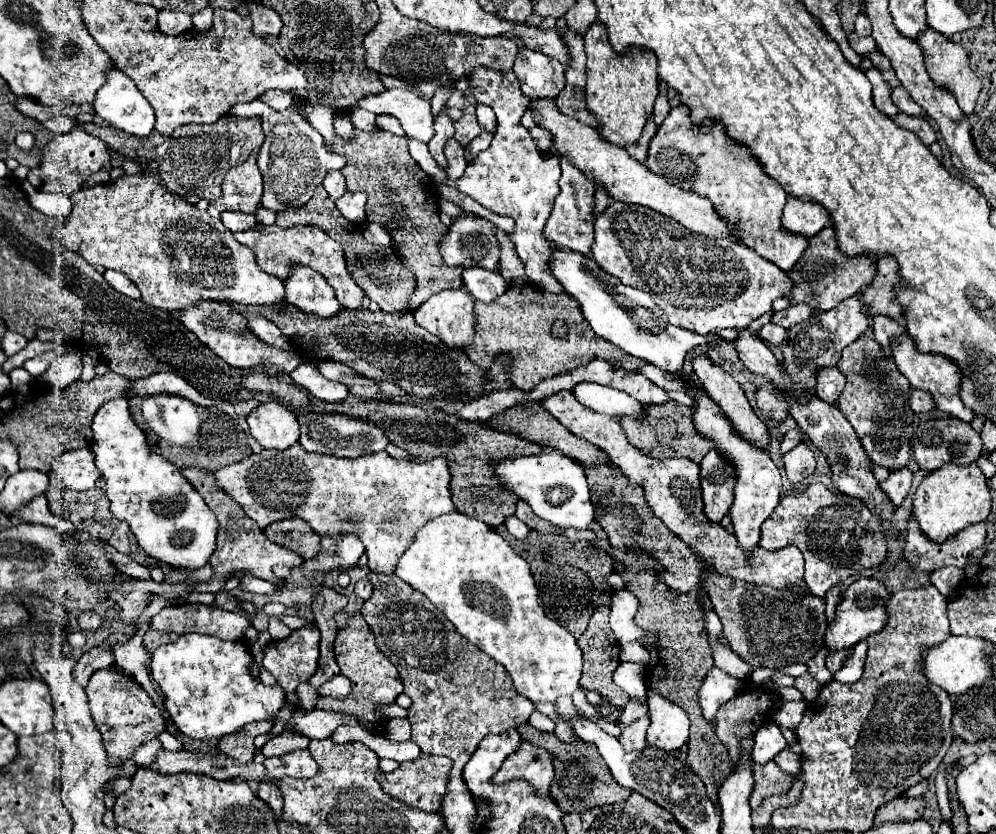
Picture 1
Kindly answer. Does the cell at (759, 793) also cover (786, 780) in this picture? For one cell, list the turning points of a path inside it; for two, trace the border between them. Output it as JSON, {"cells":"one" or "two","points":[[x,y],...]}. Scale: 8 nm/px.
{"cells":"one","points":[[773,789]]}

